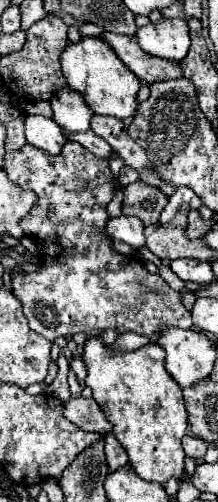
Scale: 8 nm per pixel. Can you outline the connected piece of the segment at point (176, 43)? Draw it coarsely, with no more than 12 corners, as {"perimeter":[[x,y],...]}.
{"perimeter":[[186,20],[146,24],[136,32],[144,52],[182,60],[190,48]]}

